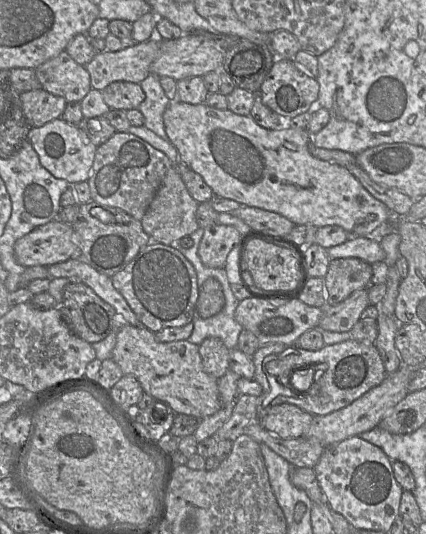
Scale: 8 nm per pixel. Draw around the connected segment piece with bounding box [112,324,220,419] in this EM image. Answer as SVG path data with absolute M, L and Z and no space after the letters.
M125 324L117 334L112 360L124 375L133 375L138 380L144 393L168 404L175 414L203 419L220 409L219 379L204 370L199 346L188 340L159 342L155 333L144 326Z

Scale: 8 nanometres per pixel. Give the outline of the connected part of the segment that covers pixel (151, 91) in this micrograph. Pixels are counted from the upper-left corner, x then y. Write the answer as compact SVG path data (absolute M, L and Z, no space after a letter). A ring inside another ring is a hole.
M149 74L139 85L145 93L144 101L137 108L144 116L144 126L165 140L163 114L171 101L165 95L158 76Z

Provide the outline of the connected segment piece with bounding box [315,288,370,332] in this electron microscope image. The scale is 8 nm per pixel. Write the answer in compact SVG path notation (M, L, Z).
M368 288L356 290L344 301L321 308L323 313L315 328L332 332L350 331L369 305Z

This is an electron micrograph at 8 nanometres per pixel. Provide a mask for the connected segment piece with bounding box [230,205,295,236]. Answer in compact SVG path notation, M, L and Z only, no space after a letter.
M242 205L230 213L243 220L250 227L248 231L285 236L289 235L295 226L286 217L261 208Z

